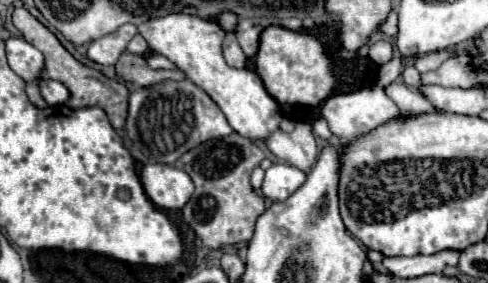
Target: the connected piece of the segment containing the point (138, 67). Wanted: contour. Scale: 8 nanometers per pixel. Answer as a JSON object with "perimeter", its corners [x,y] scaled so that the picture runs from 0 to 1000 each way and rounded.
{"perimeter":[[[252,187],[236,230],[240,265],[260,286],[260,293],[277,293],[289,307],[326,293],[326,286],[342,286],[342,279],[375,279],[379,258],[371,244],[363,251],[338,251],[338,244],[305,244],[301,237],[301,208],[293,194],[273,194],[273,187]]]}

